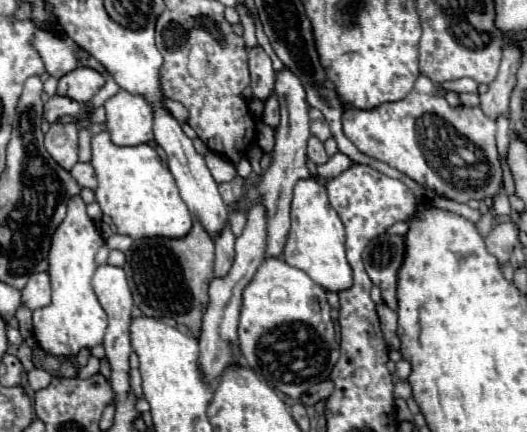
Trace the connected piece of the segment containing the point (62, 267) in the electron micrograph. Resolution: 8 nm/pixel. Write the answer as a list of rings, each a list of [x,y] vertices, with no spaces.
[[[73,196],[67,206],[65,220],[57,226],[51,238],[49,250],[49,278],[51,278],[51,304],[33,312],[33,334],[41,348],[53,356],[75,356],[79,348],[93,348],[103,342],[107,328],[107,314],[103,312],[95,292],[93,292],[93,272],[95,252],[103,246],[103,236],[99,234],[95,222],[85,212],[85,202],[81,196]]]

